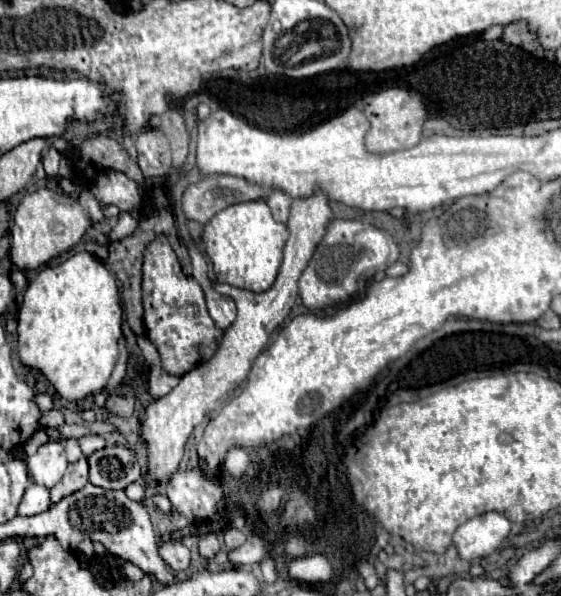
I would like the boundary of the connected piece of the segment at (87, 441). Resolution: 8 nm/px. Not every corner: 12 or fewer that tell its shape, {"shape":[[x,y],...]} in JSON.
{"shape":[[81,436],[79,444],[85,456],[107,446],[101,436]]}

